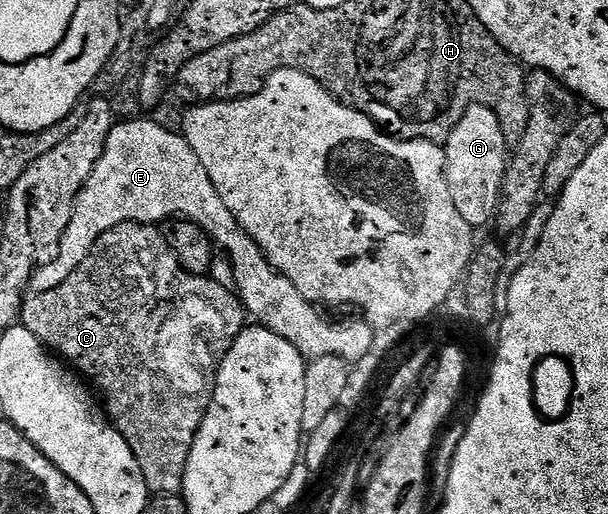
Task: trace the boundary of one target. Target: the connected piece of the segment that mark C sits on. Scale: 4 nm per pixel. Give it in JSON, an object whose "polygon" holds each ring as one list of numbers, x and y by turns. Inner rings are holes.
{"polygon":[[123,223,102,233,102,237,98,237,98,241,92,252,86,257,86,261,82,261,82,265,78,265,78,269,74,269,74,273,70,273,70,277,66,277,66,281,62,281,62,285,49,291,29,294,24,300,24,306,20,308,19,322,26,329,30,329,30,333,34,333,34,337,38,337,38,341,43,343,49,352,55,353,65,364,75,368,95,388,98,395,98,390,100,390,99,398,102,403,102,398,104,398,103,406,106,408,106,414,116,431,122,433,126,445,130,445,130,449,142,469,142,477,146,481,149,492,153,496,180,495,184,490,186,461,190,457,194,437,206,417,212,400,212,389,216,386,216,370,220,368,220,362,226,357,230,345,234,345,234,341,246,326,245,307,240,302,240,296,236,291,227,291,208,275,191,275,189,271,184,271,178,257,174,257,170,245,166,245,163,230,159,226,150,223]]}

